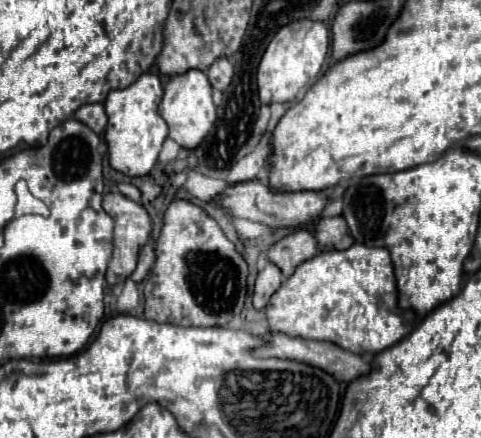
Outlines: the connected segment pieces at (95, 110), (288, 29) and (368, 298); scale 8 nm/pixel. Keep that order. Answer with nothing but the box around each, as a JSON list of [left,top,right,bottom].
[[74,103,108,133],[256,19,328,103],[266,243,416,353]]

